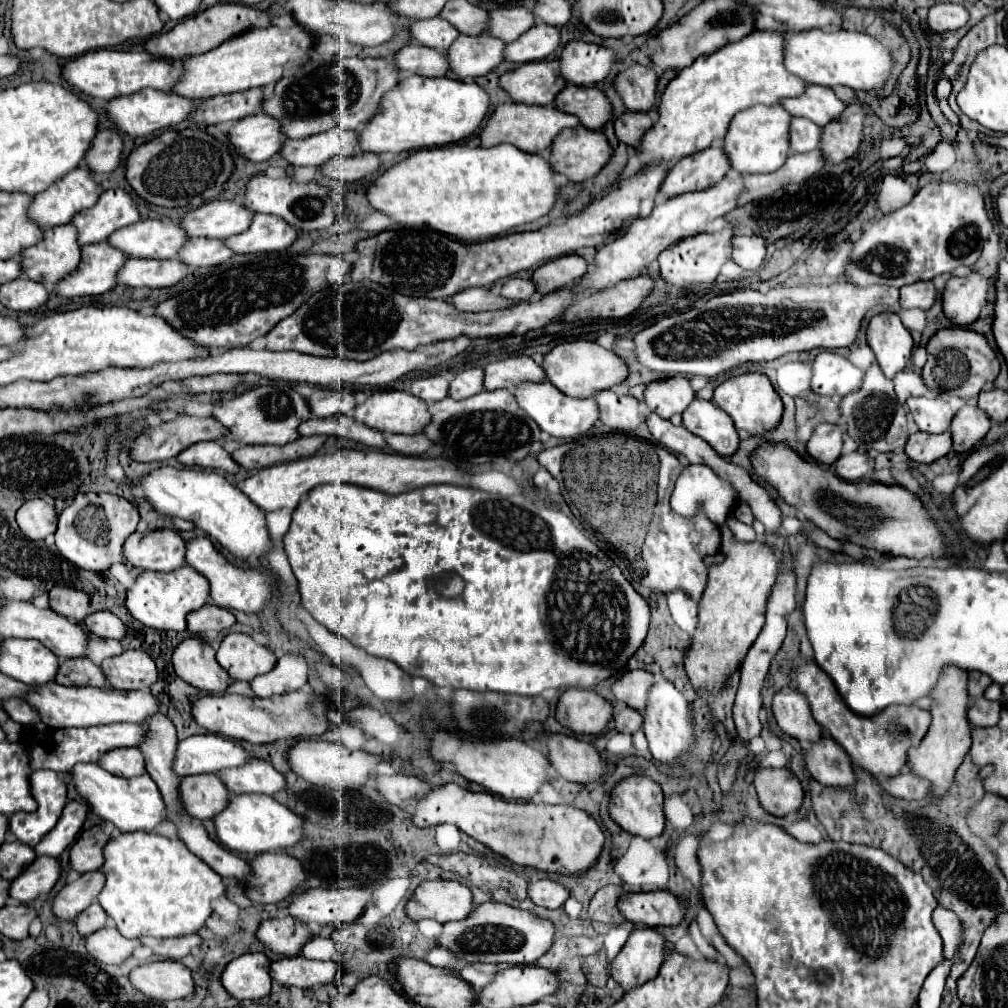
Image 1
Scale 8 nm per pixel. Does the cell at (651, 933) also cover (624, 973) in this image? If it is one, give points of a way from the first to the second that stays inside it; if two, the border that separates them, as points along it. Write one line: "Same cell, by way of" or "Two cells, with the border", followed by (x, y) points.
Same cell, by way of (636, 952)

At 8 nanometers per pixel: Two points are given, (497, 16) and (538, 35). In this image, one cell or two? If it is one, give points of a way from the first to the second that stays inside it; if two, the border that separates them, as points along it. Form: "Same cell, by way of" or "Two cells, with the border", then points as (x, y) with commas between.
Two cells, with the border (508, 43), (517, 40), (519, 36), (522, 36), (525, 32), (528, 32), (533, 26), (535, 26), (536, 23)

